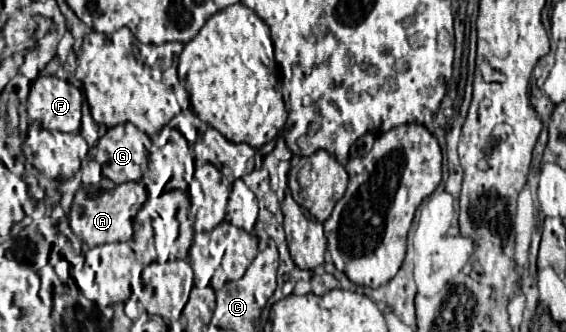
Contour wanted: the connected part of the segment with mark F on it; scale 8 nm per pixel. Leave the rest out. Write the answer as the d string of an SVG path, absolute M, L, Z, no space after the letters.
M38 76L32 82L27 99L27 113L32 121L38 121L42 128L49 131L77 133L81 126L81 109L84 96L81 87L74 87L66 80L54 76Z

